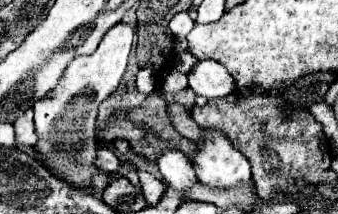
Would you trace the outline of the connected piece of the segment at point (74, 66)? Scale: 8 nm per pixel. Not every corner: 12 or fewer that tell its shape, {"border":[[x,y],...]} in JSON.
{"border":[[118,22],[34,104],[36,150],[60,180],[98,172],[98,106],[118,88],[134,26]]}

